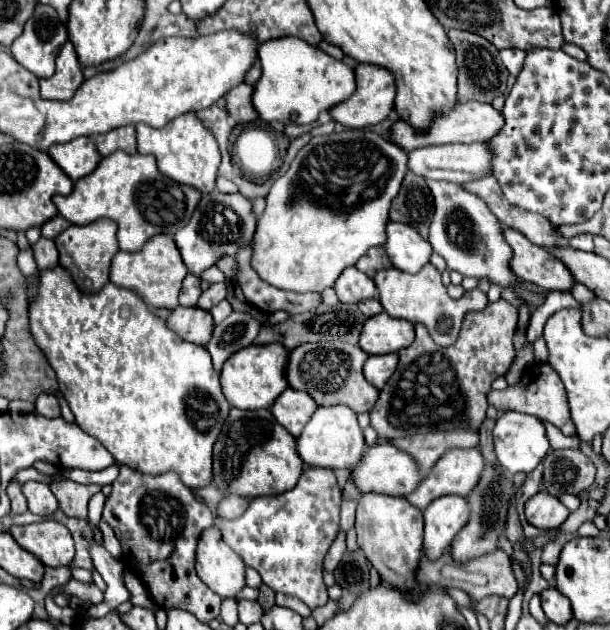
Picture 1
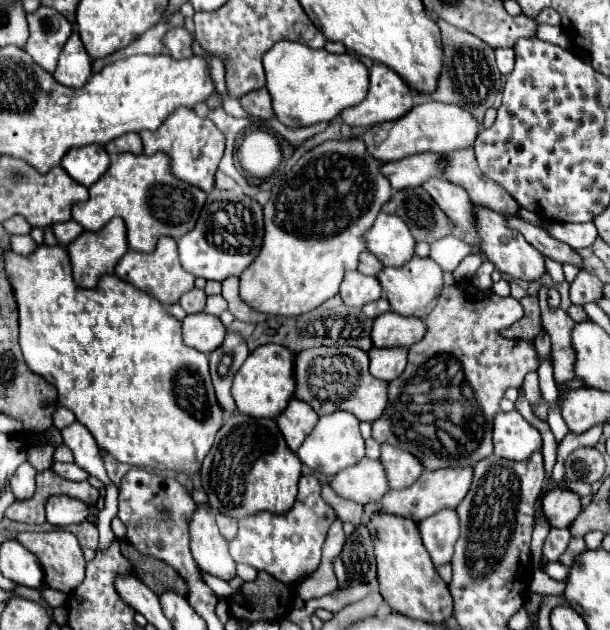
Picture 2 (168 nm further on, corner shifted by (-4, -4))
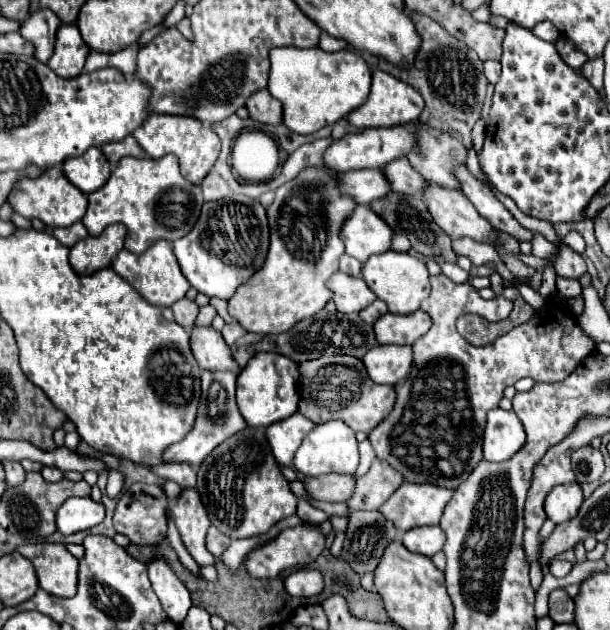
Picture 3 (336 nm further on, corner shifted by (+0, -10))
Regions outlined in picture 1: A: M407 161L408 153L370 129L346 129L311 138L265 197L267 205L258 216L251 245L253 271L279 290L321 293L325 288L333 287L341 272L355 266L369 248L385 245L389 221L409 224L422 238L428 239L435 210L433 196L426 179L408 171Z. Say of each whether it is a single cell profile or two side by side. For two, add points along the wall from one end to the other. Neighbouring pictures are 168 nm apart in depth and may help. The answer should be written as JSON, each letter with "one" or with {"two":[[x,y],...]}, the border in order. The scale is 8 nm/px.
{"A":{"two":[[407,170],[396,196],[390,202],[388,209],[389,220]]}}

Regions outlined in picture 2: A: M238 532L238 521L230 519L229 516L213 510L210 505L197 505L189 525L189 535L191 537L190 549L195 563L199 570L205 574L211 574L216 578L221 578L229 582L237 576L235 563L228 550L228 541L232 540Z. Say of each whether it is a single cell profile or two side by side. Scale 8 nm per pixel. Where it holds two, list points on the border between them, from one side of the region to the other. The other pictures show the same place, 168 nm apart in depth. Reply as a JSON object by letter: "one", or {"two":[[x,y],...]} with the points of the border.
{"A":{"two":[[217,512],[215,514],[216,524],[220,533],[227,541]]}}

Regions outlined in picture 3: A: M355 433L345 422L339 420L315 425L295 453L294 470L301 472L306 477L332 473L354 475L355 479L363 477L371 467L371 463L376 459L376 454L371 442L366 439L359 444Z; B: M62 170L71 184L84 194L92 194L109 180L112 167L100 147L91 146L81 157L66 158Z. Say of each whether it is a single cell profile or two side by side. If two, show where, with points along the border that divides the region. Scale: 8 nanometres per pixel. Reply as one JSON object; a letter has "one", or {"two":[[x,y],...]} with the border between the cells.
{"A":{"two":[[358,443],[359,462],[354,470],[354,474]]},"B":"one"}

